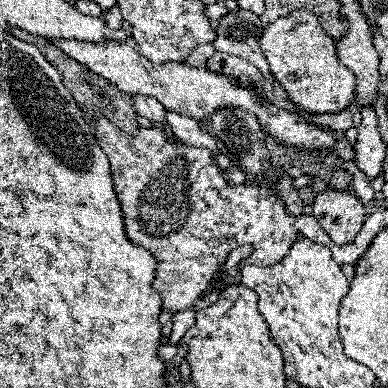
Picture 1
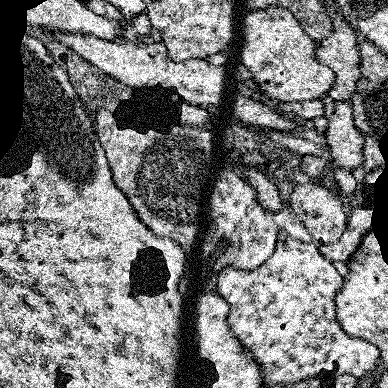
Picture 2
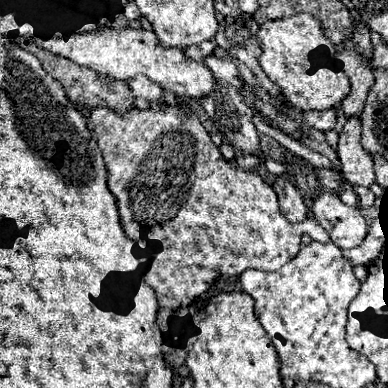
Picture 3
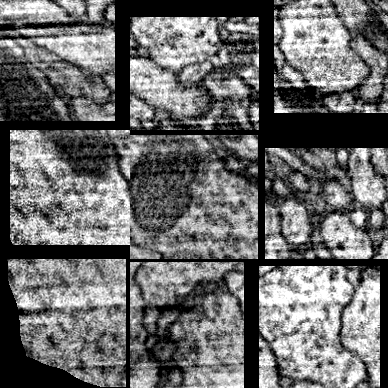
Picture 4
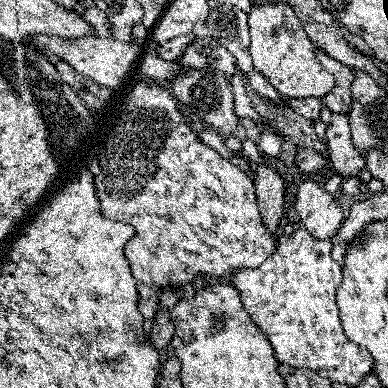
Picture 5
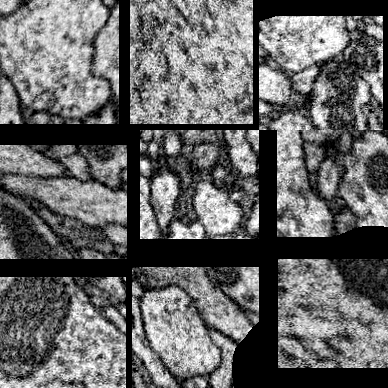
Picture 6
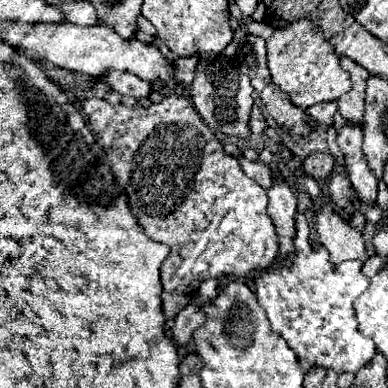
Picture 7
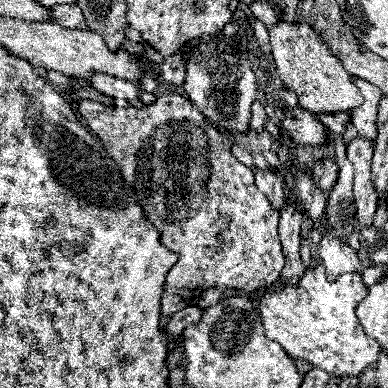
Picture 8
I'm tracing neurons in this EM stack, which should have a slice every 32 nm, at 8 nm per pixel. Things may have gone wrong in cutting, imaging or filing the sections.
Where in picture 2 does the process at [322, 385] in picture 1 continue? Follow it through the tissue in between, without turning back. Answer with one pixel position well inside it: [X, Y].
[286, 305]

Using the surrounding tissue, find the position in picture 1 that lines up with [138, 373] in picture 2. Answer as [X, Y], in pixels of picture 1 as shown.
[113, 357]

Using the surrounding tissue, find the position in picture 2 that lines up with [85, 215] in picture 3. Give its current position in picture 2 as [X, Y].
[96, 217]

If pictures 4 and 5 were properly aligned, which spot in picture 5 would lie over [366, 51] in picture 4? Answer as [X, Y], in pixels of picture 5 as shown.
[328, 60]

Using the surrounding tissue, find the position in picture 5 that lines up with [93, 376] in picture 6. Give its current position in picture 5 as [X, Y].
[205, 211]

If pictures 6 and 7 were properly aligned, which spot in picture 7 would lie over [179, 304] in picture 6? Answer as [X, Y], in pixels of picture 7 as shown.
[306, 36]

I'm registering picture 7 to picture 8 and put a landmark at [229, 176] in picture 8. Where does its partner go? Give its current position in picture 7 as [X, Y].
[219, 167]

